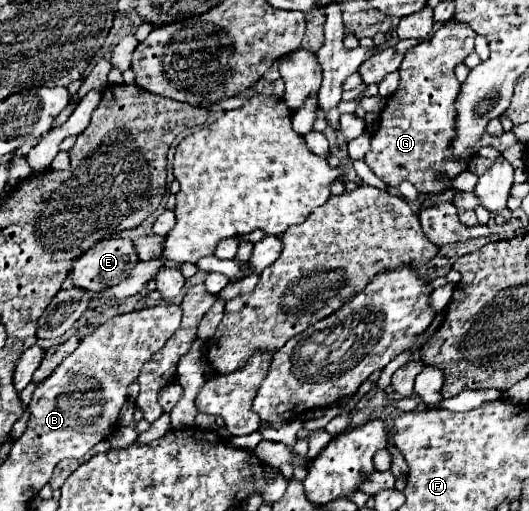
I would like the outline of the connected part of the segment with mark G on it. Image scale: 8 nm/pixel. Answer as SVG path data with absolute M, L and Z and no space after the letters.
M450 19L450 21L442 23L442 27L434 33L432 39L422 41L422 43L418 43L406 51L404 61L398 69L400 71L400 87L394 95L388 97L386 107L378 119L378 129L372 135L370 151L364 157L366 165L386 185L398 187L398 183L406 179L406 181L414 183L420 193L440 193L446 189L446 185L436 181L438 173L444 173L448 177L456 177L460 171L466 169L464 163L448 161L448 157L450 157L448 155L448 141L454 135L454 121L456 121L454 99L456 99L458 89L460 89L460 83L454 75L454 67L458 63L462 63L474 51L474 39L476 39L476 33L470 31L468 23L456 23L456 19Z

